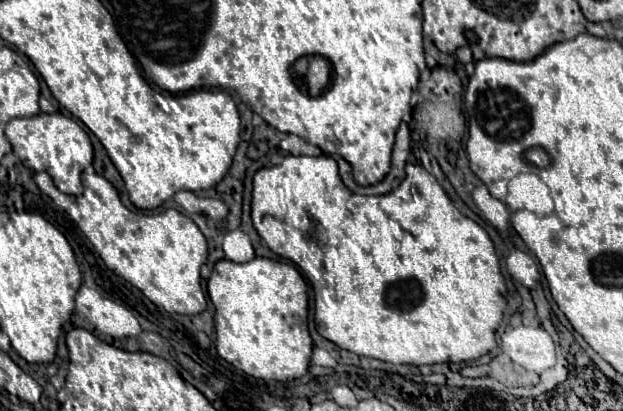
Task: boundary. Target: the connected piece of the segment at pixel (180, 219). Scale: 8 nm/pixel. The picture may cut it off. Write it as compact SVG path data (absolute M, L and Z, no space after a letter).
M35 172L33 180L41 192L73 218L95 246L105 266L137 286L153 304L177 314L199 314L205 310L207 304L201 288L200 269L207 260L207 240L191 218L173 208L161 214L131 212L121 204L111 182L97 174L81 176L85 188L81 196L61 194L47 172Z

